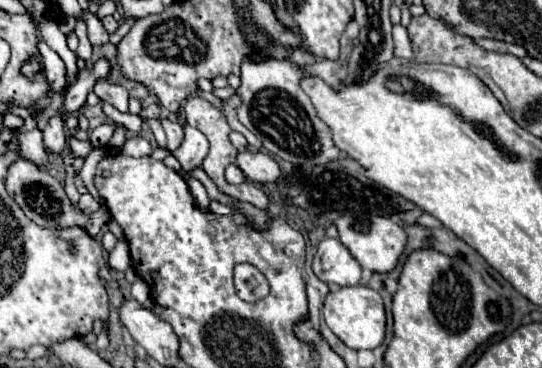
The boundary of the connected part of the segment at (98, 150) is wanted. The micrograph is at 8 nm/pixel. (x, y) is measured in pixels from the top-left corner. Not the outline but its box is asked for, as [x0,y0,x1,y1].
[81,146,104,202]

